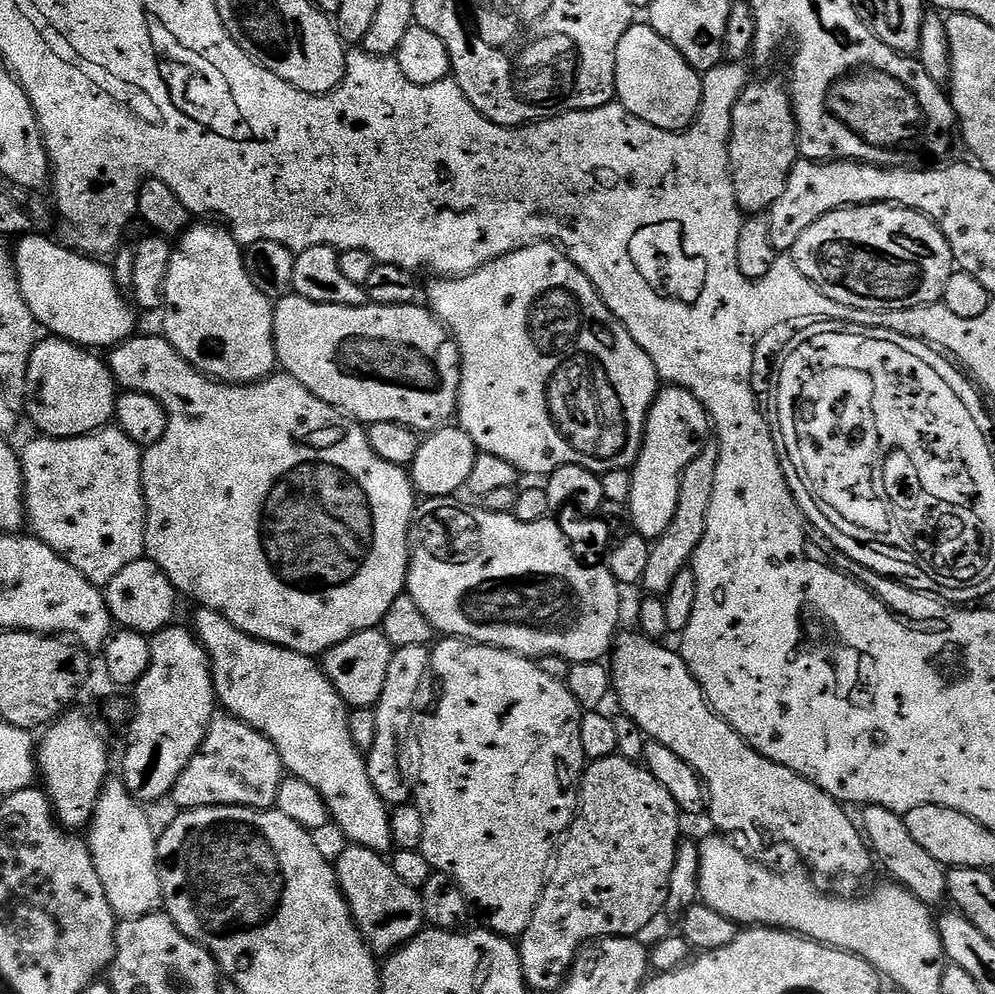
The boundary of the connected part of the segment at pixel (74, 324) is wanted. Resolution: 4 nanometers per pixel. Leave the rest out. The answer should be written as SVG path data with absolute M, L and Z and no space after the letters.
M36 235L22 236L15 241L14 259L22 298L30 306L37 325L53 337L91 350L111 350L123 340L132 339L137 331L133 305L124 301L125 293L117 286L111 267L63 243L55 244Z

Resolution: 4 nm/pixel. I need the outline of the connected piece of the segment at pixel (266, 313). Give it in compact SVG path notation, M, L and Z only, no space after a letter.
M196 222L193 223L180 237L175 241L172 257L170 258L170 270L166 270L166 282L164 283L164 329L162 335L174 346L174 350L182 358L186 358L186 362L190 362L204 376L210 376L213 380L218 380L226 384L256 384L259 380L266 380L269 376L277 371L278 361L276 359L276 347L274 346L274 307L273 301L266 298L266 294L262 294L262 290L258 290L258 286L254 286L254 282L250 282L250 274L246 274L246 266L244 265L244 254L242 246L233 238L227 227L221 226L216 222Z

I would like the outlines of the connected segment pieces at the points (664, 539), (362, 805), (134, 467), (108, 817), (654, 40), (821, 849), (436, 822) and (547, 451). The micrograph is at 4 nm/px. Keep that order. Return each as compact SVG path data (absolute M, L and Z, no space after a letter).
M710 440L702 451L690 462L679 482L678 508L670 526L653 543L649 563L641 580L641 585L649 595L663 597L678 574L691 563L693 554L701 540L707 535L711 499L716 496L719 441Z
M197 607L195 611L194 631L208 651L208 661L212 663L212 683L216 685L216 698L223 711L238 717L244 724L274 742L284 763L285 773L302 778L302 782L314 786L314 790L322 794L322 802L326 802L331 823L340 827L341 834L348 842L381 854L391 853L394 845L390 834L389 805L384 803L378 790L374 790L374 782L370 782L365 753L360 752L358 746L354 746L354 738L350 738L350 709L338 690L334 690L321 665L313 657L303 656L301 652L268 644L265 640L255 640L222 618L222 614L212 612L209 608Z
M118 426L86 436L37 438L20 452L24 511L37 540L44 541L92 584L107 586L130 562L145 559L146 502L142 449Z
M112 778L100 792L96 807L86 839L94 858L94 870L98 870L102 890L106 890L106 902L110 902L120 920L159 913L164 895L156 857L158 832L152 829L152 820L144 813L147 812L145 805L131 796L123 779Z
M636 22L616 51L616 100L634 118L658 126L658 130L682 132L692 127L704 97L701 73L682 58L682 54L666 38L659 36L647 22Z
M625 631L623 635L617 639L614 645L614 651L610 656L610 671L612 673L612 687L614 689L614 696L620 699L619 711L623 715L629 716L632 721L639 726L645 734L648 740L657 740L662 746L668 747L669 750L674 750L674 754L678 754L678 758L682 758L682 762L686 762L691 768L698 773L701 780L704 781L706 789L706 812L707 815L712 815L713 829L719 830L724 834L732 834L728 832L740 832L743 828L765 828L768 832L773 832L780 840L785 840L810 867L816 872L821 872L824 876L845 876L848 880L860 880L868 871L871 870L872 864L874 866L874 856L870 851L869 842L866 839L865 833L858 827L857 821L851 820L848 817L848 812L843 803L839 800L835 800L830 793L826 790L822 790L818 784L810 782L805 776L800 776L796 773L794 768L787 768L782 766L778 760L771 760L766 758L762 754L758 754L758 750L754 750L750 745L746 743L738 733L732 729L726 721L720 717L714 709L709 706L708 699L704 696L702 686L698 686L698 682L694 678L694 674L690 674L690 670L686 666L686 662L680 657L679 651L673 650L672 652L668 648L663 648L663 643L649 640L647 636L643 634L637 634Z
M463 638L437 639L431 653L430 672L434 680L436 676L436 688L440 693L436 696L436 709L425 716L423 713L414 728L414 744L418 749L418 767L414 772L414 803L422 814L422 842L418 851L435 871L458 882L469 905L474 906L475 911L476 908L480 911L480 916L484 919L481 920L483 927L499 936L519 938L530 926L540 895L544 892L558 841L572 827L576 818L576 809L580 803L580 778L586 767L580 729L582 709L574 694L570 694L567 683L550 678L550 674L542 671L535 659L519 656L516 652L507 652L505 648L492 648L488 644L478 644Z
M541 242L528 244L524 248L514 250L502 258L498 258L489 264L483 264L478 270L474 270L465 276L455 278L436 278L428 288L427 307L433 316L447 328L460 351L460 385L456 395L456 415L459 428L474 442L477 450L486 454L494 454L494 458L502 458L510 462L517 473L528 476L541 476L547 478L553 472L557 472L562 466L582 466L586 470L597 474L603 474L610 470L631 469L635 464L638 454L642 450L644 431L648 421L648 412L652 409L652 403L656 401L656 393L662 387L662 381L654 362L634 342L630 330L615 316L602 302L598 290L578 270L578 266L564 249L555 242Z

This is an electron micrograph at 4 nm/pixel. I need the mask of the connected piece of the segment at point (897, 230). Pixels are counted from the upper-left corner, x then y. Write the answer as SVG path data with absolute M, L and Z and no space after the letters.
M858 204L854 208L839 208L818 218L818 222L814 222L814 226L810 226L810 230L806 230L802 238L798 238L798 242L791 250L790 258L796 263L798 270L802 270L802 274L806 274L806 278L810 278L810 282L814 282L814 286L818 286L822 294L826 294L826 298L854 310L910 310L910 306L941 303L946 290L946 282L950 282L954 271L950 242L946 242L940 225L913 208L902 208L895 204Z

